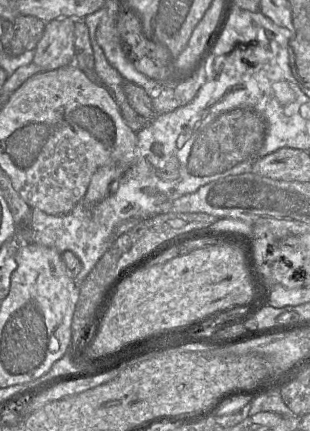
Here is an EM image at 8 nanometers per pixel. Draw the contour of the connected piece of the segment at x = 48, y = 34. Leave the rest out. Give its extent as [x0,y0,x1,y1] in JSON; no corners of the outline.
[33,17,75,71]

